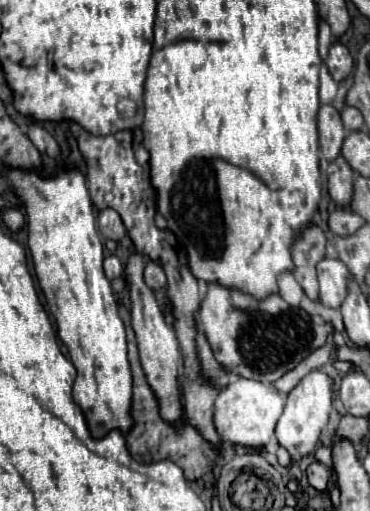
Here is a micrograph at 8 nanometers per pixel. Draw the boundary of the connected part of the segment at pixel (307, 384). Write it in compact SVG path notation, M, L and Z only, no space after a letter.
M312 371L288 393L284 413L280 415L280 419L276 423L276 439L290 453L290 457L296 461L310 455L316 449L320 433L328 425L328 415L332 409L330 385L332 385L332 381L326 373Z

